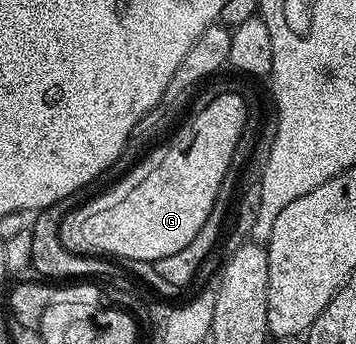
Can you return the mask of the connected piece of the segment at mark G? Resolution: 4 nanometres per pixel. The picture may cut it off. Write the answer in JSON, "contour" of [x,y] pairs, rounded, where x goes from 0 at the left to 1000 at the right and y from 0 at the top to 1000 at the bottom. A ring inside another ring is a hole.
{"contour":[[[626,267],[604,279],[528,360],[503,372],[503,387],[449,436],[438,453],[424,453],[413,477],[393,483],[382,500],[368,500],[357,523],[334,535],[315,558],[278,570],[267,596],[236,587],[208,619],[211,698],[236,724],[301,750],[337,744],[346,762],[360,756],[421,756],[475,750],[475,738],[497,738],[517,715],[531,715],[534,698],[553,683],[553,669],[576,657],[590,613],[610,584],[621,529],[652,468],[654,436],[677,424],[671,407],[683,395],[683,369],[694,360],[694,302],[660,267]]]}

